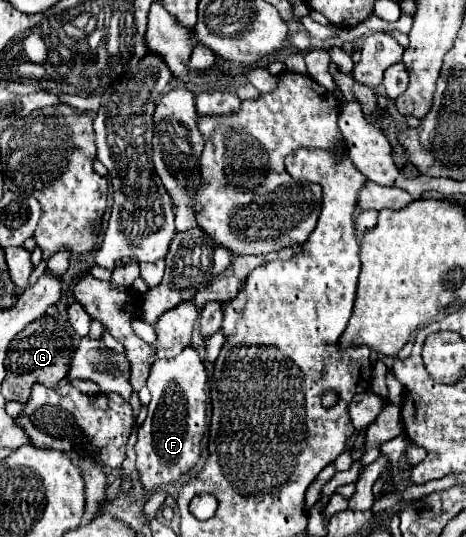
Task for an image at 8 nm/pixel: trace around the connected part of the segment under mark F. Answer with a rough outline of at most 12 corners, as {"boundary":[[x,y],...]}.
{"boundary":[[196,349],[152,365],[138,429],[144,489],[200,457],[206,367]]}

